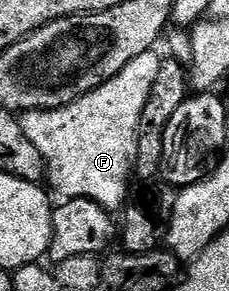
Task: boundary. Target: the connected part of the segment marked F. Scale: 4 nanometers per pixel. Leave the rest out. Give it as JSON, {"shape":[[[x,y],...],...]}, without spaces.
{"shape":[[[155,50],[134,57],[122,73],[110,77],[98,89],[75,99],[65,107],[55,107],[49,111],[25,111],[19,116],[20,128],[26,137],[42,153],[46,166],[46,175],[64,197],[73,199],[89,199],[110,213],[116,213],[129,202],[128,182],[133,182],[136,170],[136,154],[138,153],[138,137],[142,109],[146,109],[146,101],[150,97],[150,89],[154,89],[154,77],[158,77],[161,56]]]}

